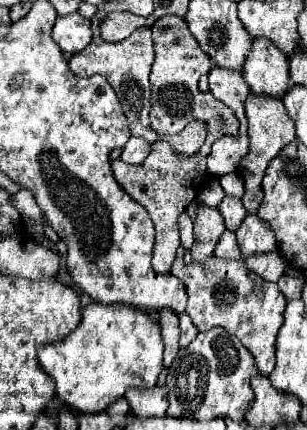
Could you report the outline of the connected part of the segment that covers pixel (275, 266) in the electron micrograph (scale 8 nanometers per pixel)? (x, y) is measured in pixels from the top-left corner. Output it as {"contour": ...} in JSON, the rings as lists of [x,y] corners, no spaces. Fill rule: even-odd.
{"contour":[[[277,250],[275,252],[267,252],[267,254],[249,256],[245,262],[247,262],[251,272],[255,272],[263,280],[271,280],[271,282],[277,282],[281,278],[283,270],[287,268],[287,260]]]}

